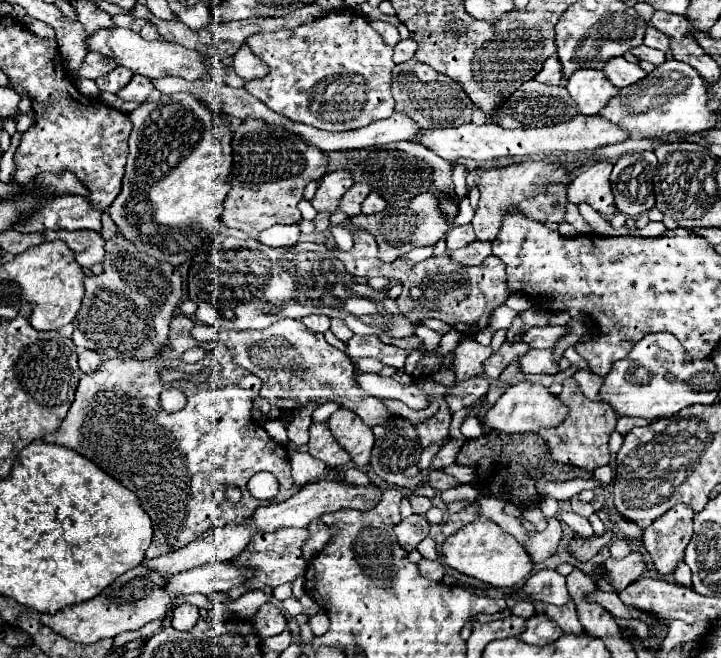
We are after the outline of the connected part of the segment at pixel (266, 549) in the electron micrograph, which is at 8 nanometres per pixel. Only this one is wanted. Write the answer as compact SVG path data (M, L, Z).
M292 528L274 532L274 534L256 534L252 538L252 544L248 544L248 548L236 560L236 564L248 564L248 566L258 568L254 580L250 580L248 586L250 588L262 588L262 586L276 588L280 584L294 582L300 574L304 574L308 562L304 560L300 546L304 544L306 538L308 538L308 530L292 530Z

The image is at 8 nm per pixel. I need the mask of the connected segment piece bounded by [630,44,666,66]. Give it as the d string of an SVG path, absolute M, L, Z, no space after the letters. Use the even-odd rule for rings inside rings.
M636 46L630 50L638 60L646 60L646 62L652 62L652 64L662 64L666 60L666 54L660 52L660 50L654 50L654 48L648 48L648 46Z

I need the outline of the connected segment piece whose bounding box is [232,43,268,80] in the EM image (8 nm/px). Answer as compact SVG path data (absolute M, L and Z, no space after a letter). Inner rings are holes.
M244 43L234 55L232 68L234 68L234 72L236 72L238 76L242 76L244 80L260 78L260 76L266 76L266 72L268 72L266 64L262 64L260 60L256 60L256 56L254 56L246 43Z

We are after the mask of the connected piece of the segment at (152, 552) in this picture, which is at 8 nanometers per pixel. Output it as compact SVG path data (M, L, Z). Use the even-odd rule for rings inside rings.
M176 314L170 324L170 346L160 352L158 360L138 362L138 360L106 360L98 372L84 374L80 378L80 384L76 388L76 398L68 410L68 416L60 424L60 428L48 436L44 436L44 442L60 444L66 448L72 448L80 452L82 456L88 456L94 464L98 464L104 472L114 476L118 482L122 482L128 490L132 490L144 512L152 518L154 524L154 540L146 552L146 558L156 558L162 554L168 554L168 548L182 548L188 542L196 540L202 532L206 532L212 526L222 526L228 522L242 522L256 506L272 504L274 500L256 500L248 488L246 482L256 472L272 472L274 476L280 476L280 492L276 496L276 502L288 500L296 488L292 484L290 476L290 462L286 448L272 440L268 432L252 420L250 410L254 404L254 396L260 392L262 380L248 372L246 368L240 368L232 362L232 356L224 344L208 342L204 348L208 350L208 356L196 364L186 364L182 360L182 354L188 348L200 346L192 334L192 320L184 314ZM206 366L222 366L218 374L214 374L206 384L192 384L188 380L176 380L176 382L162 382L160 372L164 368L178 368L182 372L196 372ZM166 388L180 388L188 396L188 406L182 412L166 414L160 408L160 392ZM228 484L234 484L242 490L242 500L238 504L232 504L224 498L224 488Z

